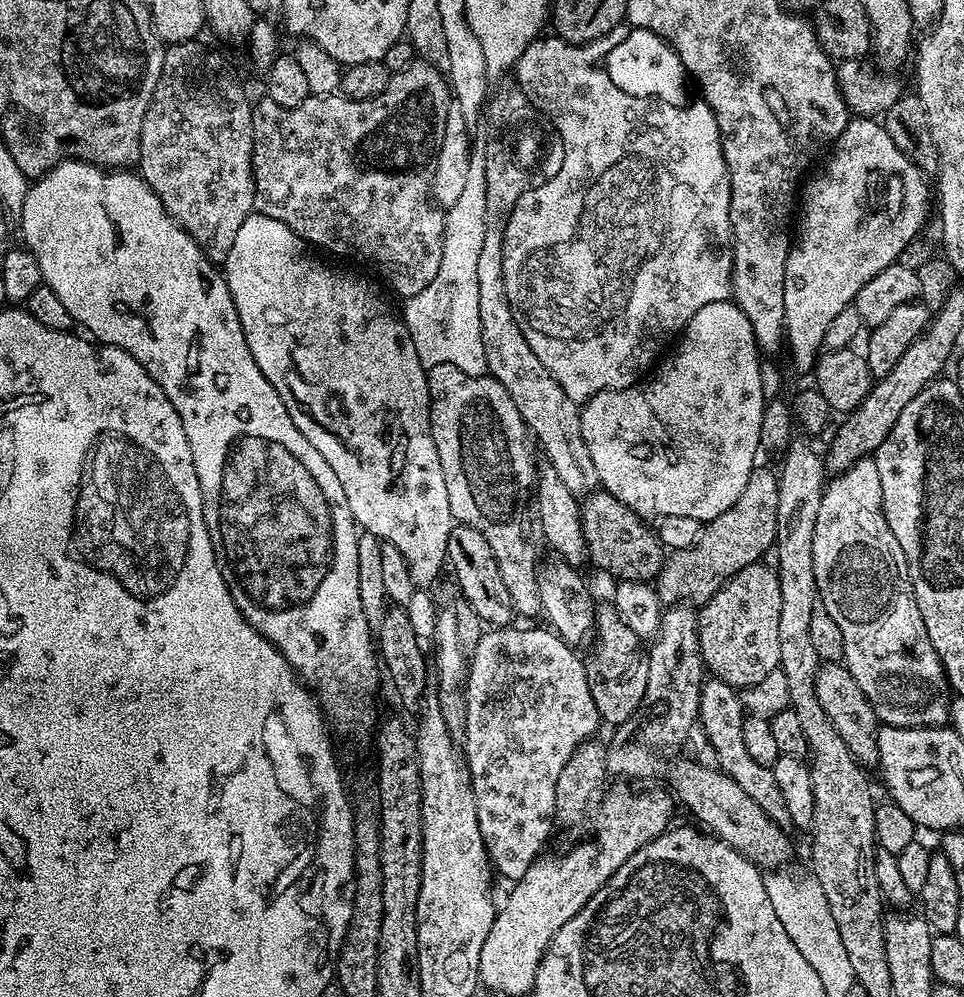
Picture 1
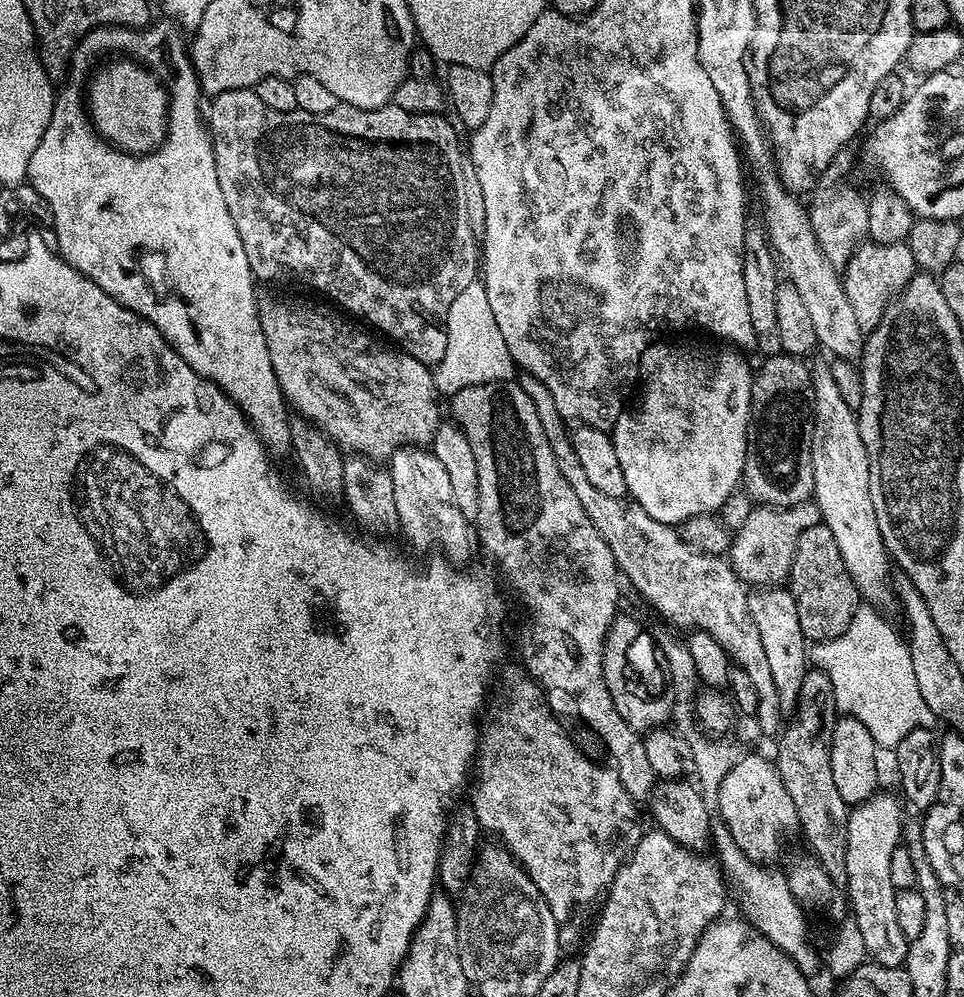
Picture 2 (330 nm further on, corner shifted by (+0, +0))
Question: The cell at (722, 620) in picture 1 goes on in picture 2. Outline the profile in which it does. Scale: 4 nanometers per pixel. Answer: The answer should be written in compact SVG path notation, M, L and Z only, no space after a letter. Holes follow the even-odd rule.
M812 500L789 508L753 507L742 528L731 537L730 563L736 577L744 581L745 585L757 589L783 585L792 575L792 563L796 558L796 547L802 530L821 523L821 520L820 507Z

